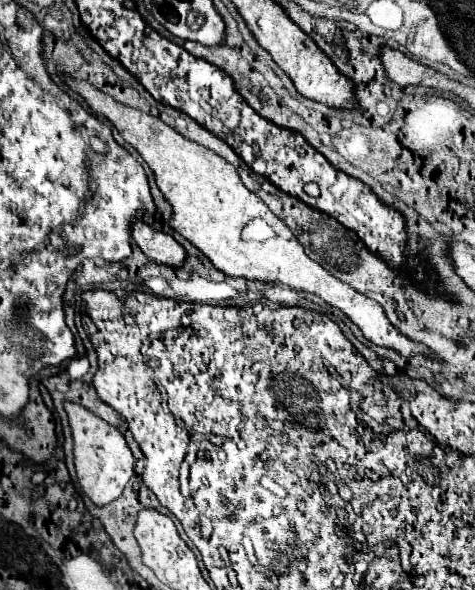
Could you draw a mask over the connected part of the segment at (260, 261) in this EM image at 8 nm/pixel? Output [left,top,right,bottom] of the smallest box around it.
[63,75,429,357]

